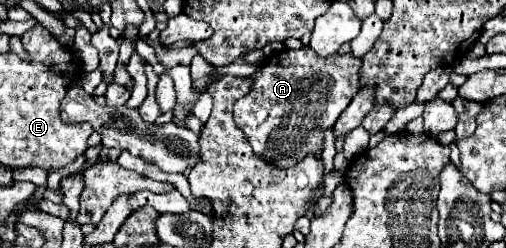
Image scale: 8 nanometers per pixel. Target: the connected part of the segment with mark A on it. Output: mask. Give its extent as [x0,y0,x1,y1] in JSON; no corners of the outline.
[233,47,361,167]

